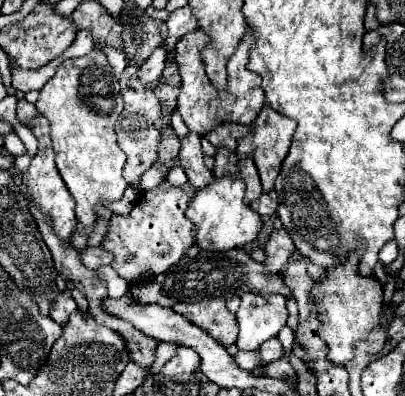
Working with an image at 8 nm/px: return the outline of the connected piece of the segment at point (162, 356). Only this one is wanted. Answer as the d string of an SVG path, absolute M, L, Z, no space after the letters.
M160 342L158 344L158 348L156 348L158 352L156 352L156 362L154 362L154 366L152 366L152 372L156 374L174 354L176 354L176 350L178 350L178 344L170 344L170 342Z

